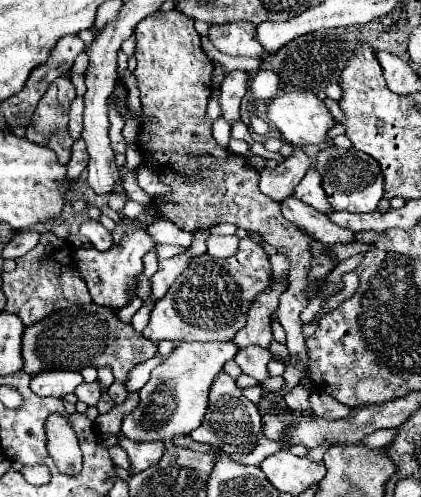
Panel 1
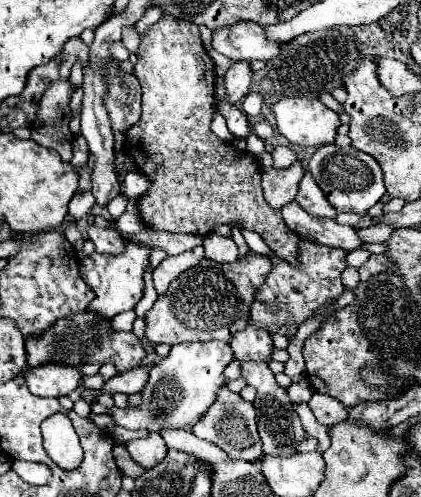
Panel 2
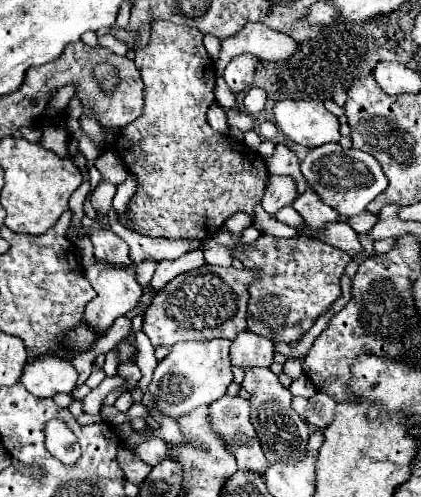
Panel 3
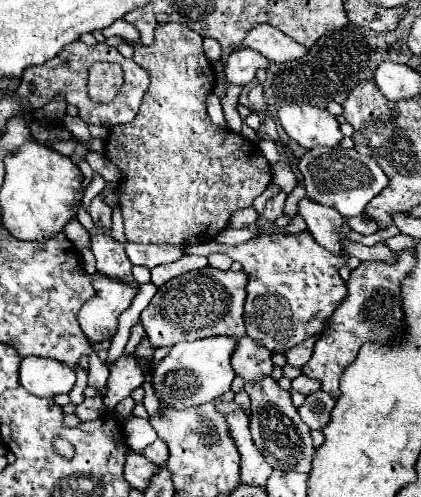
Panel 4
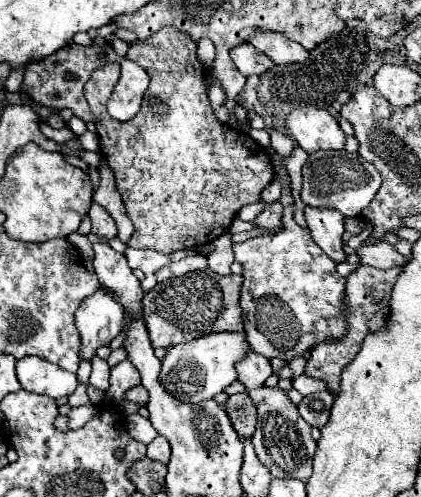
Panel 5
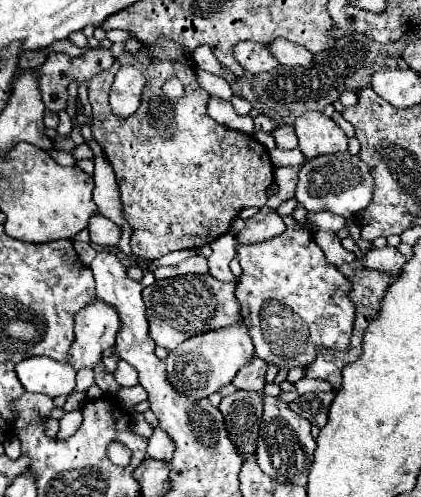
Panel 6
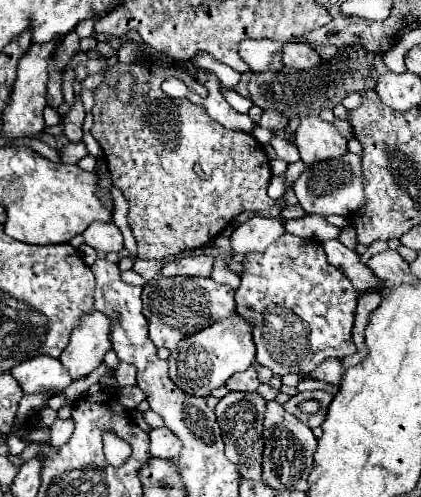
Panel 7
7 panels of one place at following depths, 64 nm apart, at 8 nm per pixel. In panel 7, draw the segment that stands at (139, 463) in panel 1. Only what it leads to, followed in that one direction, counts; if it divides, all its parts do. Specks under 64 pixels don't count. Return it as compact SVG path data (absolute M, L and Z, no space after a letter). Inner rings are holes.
M156 428L148 432L150 436L150 454L156 458L172 460L180 454L180 440L168 432L168 428Z

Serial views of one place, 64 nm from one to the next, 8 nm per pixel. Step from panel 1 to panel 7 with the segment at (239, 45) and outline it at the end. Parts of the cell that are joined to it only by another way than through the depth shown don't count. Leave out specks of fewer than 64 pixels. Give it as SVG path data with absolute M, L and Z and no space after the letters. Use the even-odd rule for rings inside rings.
M284 44L282 48L282 62L288 68L296 68L296 70L308 70L316 64L320 64L320 56L306 44Z

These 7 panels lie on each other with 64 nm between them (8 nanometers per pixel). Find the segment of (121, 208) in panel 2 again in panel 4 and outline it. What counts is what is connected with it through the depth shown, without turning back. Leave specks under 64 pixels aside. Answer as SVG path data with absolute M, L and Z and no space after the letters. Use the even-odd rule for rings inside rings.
M126 242L126 254L132 260L132 264L142 264L142 266L148 266L148 268L178 260L184 254L184 250L180 250L180 248L182 246L172 246L172 244L134 244L134 242Z

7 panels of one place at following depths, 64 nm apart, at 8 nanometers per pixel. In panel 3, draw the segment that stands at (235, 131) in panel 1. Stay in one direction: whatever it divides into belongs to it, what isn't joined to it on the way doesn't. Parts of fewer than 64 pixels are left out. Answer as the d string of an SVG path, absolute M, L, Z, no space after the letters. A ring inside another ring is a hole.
M226 108L226 116L228 116L228 126L230 128L238 128L242 132L246 130L254 130L254 116L240 112L238 108Z

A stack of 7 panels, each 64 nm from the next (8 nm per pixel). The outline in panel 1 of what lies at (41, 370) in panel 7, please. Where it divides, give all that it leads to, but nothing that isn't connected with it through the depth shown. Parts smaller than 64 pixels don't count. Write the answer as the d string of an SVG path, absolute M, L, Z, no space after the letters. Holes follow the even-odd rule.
M40 372L40 376L32 378L32 390L40 396L62 398L72 394L82 382L80 372Z

